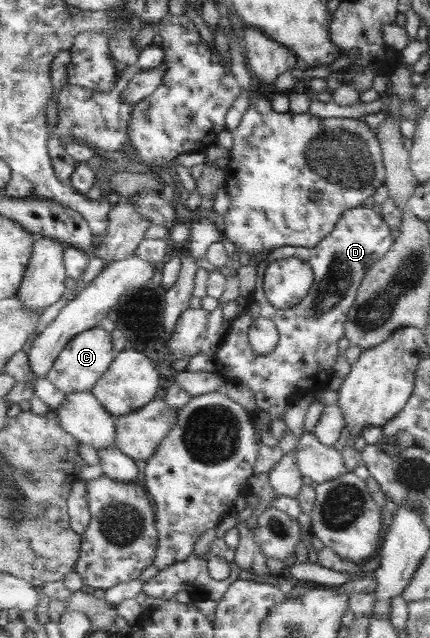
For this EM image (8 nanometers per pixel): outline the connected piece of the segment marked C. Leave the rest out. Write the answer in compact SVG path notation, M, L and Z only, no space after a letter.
M96 326L79 333L70 341L58 359L55 359L54 367L49 371L47 378L66 394L92 392L99 379L109 370L117 354L113 334L110 335L108 331Z

